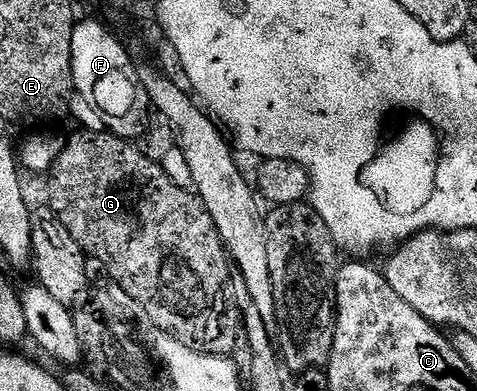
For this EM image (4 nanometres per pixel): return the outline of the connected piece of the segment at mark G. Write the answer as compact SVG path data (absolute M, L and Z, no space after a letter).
M76 130L72 137L67 137L64 149L58 154L52 171L47 177L47 180L49 179L49 201L47 200L47 203L50 205L56 219L62 222L62 226L66 226L66 230L70 230L74 242L78 242L80 249L88 256L106 262L106 270L110 270L112 275L111 283L113 285L117 284L121 288L119 291L125 297L128 295L130 299L137 300L144 307L145 314L152 319L150 321L151 327L162 329L163 332L170 334L178 342L182 342L182 346L190 346L190 350L195 352L204 352L207 356L228 356L234 350L235 339L242 331L242 317L240 309L230 299L230 271L228 272L230 257L224 248L218 230L214 226L214 218L210 218L203 200L196 195L195 191L179 188L166 174L163 163L156 161L155 164L146 153L139 152L134 145L136 144L129 142L127 139L121 139L108 130L103 132Z

